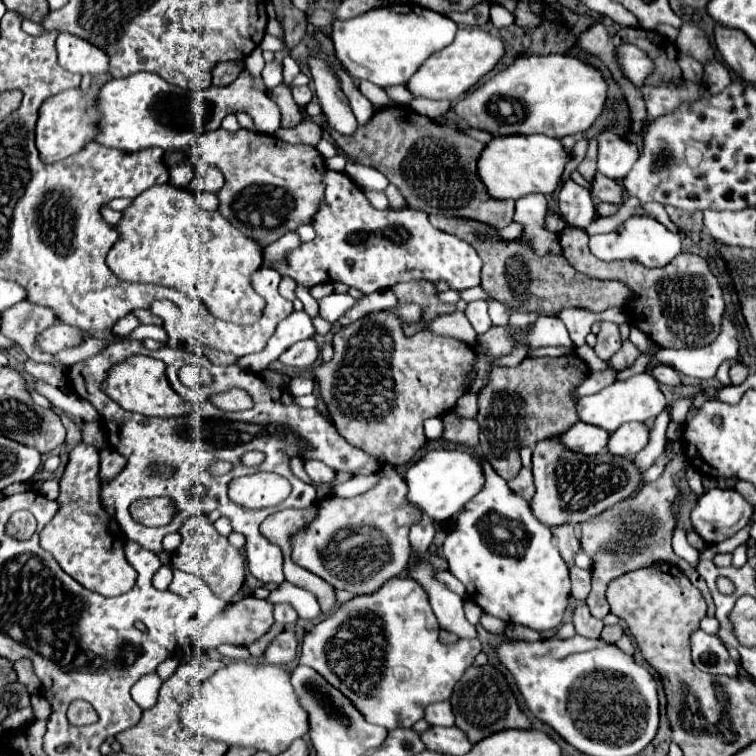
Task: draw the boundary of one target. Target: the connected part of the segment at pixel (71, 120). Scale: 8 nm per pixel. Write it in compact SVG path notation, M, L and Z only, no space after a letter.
M91 85L89 95L83 97L81 89L67 89L59 95L53 95L49 101L41 105L39 119L35 125L35 145L37 145L41 161L45 163L63 161L65 157L81 151L85 141L97 135L97 121L99 121L95 111L97 91L99 91L99 85Z

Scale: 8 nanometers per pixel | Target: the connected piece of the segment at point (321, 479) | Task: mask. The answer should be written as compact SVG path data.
M305 461L303 467L305 467L305 473L307 473L315 483L327 483L327 481L331 481L331 479L335 477L335 471L329 469L329 467L327 467L325 463L321 463L321 461Z

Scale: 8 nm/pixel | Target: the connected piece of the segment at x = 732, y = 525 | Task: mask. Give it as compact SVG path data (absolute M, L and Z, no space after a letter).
M709 489L691 511L691 525L707 545L721 543L743 529L753 507L735 489Z

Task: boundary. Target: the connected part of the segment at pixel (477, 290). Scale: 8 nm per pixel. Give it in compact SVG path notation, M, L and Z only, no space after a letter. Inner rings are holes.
M477 286L477 287L460 291L460 296L467 303L471 301L476 301L476 300L486 301L486 300L492 299L492 297L489 294L483 291L481 286Z

